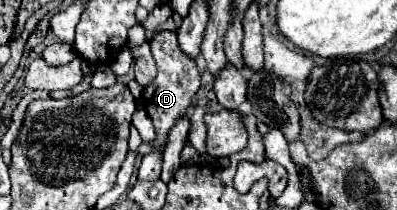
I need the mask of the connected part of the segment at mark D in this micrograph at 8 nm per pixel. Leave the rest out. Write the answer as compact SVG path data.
M160 31L152 37L150 41L152 47L152 55L156 59L156 67L158 67L158 75L156 79L144 87L142 91L142 107L148 111L150 119L154 121L154 129L156 129L156 141L152 141L148 147L140 147L138 153L152 153L158 151L162 153L164 145L166 145L166 137L170 133L170 129L174 127L174 123L186 115L188 107L192 105L192 99L200 87L200 67L192 57L186 57L180 47L178 47L178 39L174 31Z

